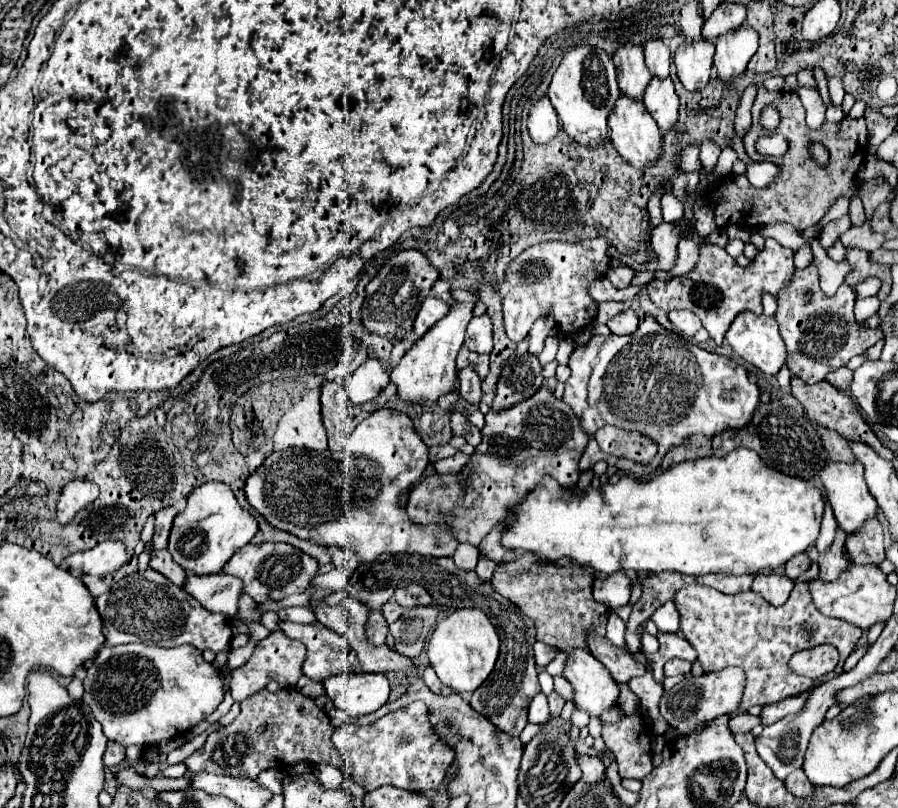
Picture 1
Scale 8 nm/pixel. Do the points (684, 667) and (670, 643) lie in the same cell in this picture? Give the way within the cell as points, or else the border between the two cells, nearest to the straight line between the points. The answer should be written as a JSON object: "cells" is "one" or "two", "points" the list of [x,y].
{"cells":"two","points":[[666,677],[666,675],[664,675],[664,665],[666,665],[666,663],[670,659],[678,658],[693,663]]}

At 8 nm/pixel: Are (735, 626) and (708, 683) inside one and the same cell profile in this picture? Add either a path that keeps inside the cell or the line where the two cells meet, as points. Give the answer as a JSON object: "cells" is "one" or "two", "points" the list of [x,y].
{"cells":"two","points":[[704,672],[719,671],[731,666],[742,668],[745,671],[745,689],[741,698],[740,708]]}

